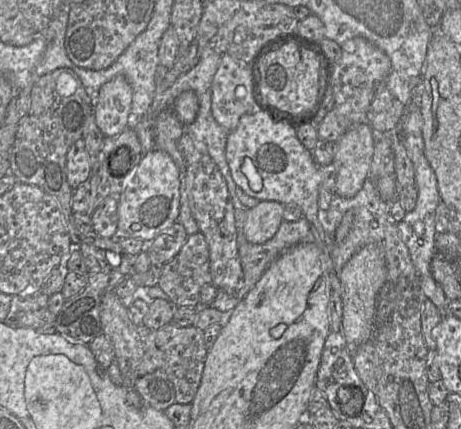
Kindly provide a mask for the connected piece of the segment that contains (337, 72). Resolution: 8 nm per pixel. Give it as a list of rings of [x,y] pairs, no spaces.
[[[355,37],[340,45],[341,58],[332,62],[332,83],[334,108],[347,118],[347,128],[367,122],[368,110],[379,87],[386,84],[392,66],[389,57],[363,37]]]

